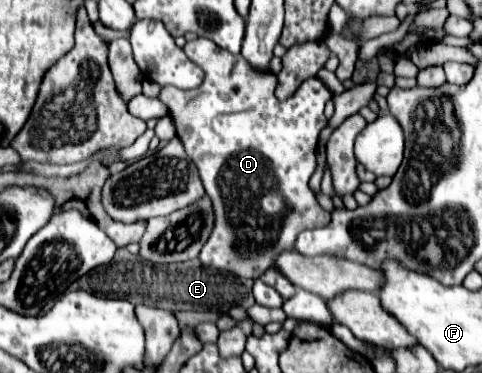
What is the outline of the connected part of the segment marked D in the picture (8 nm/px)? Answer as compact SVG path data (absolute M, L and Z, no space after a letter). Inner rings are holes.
M206 37L188 41L184 45L184 53L190 61L202 67L202 85L190 91L166 85L162 87L158 99L168 107L176 135L182 141L186 155L196 165L206 195L214 207L214 229L202 247L200 261L206 267L258 279L268 267L274 265L282 251L294 249L298 231L330 223L330 213L318 205L308 181L318 167L316 147L320 131L328 125L324 105L332 93L318 77L312 77L306 79L306 83L302 83L302 87L290 99L278 101L274 95L276 75L254 73L241 54L220 53L216 43Z

